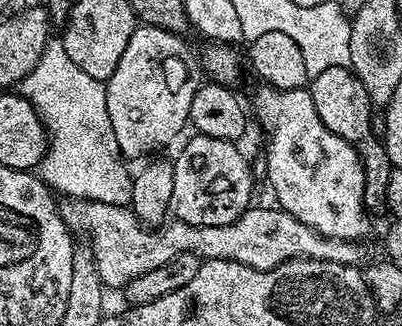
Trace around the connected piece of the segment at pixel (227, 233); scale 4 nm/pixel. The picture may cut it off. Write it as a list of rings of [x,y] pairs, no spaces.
[[[64,198],[59,201],[58,204],[60,210],[60,217],[66,222],[66,226],[73,234],[80,234],[85,232],[87,243],[92,245],[94,262],[97,263],[98,274],[100,275],[101,282],[105,289],[111,290],[111,288],[123,289],[127,286],[135,276],[141,276],[146,274],[150,270],[158,270],[162,266],[166,266],[176,256],[180,256],[183,252],[193,252],[196,256],[200,257],[201,261],[205,260],[229,260],[230,262],[242,262],[242,266],[250,266],[251,268],[257,268],[258,270],[270,270],[274,266],[278,266],[282,262],[287,260],[297,260],[298,258],[310,258],[311,260],[325,260],[326,262],[338,262],[339,264],[354,264],[359,265],[360,261],[360,247],[361,245],[354,240],[335,240],[334,238],[326,238],[322,234],[318,234],[314,230],[310,230],[310,226],[306,226],[306,222],[298,222],[298,218],[294,218],[294,214],[289,212],[281,212],[279,207],[271,206],[272,208],[256,208],[257,206],[250,206],[244,211],[238,219],[234,222],[230,222],[226,226],[190,226],[186,222],[172,218],[167,222],[159,225],[158,230],[153,230],[149,225],[144,224],[136,217],[131,207],[128,206],[114,206],[113,204],[107,204],[106,202],[94,202],[93,200],[73,200],[71,198]]]

